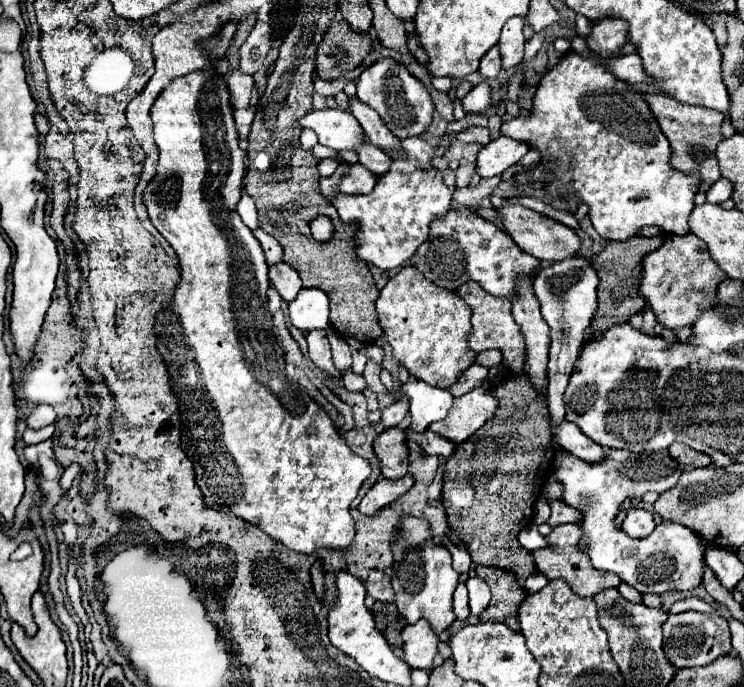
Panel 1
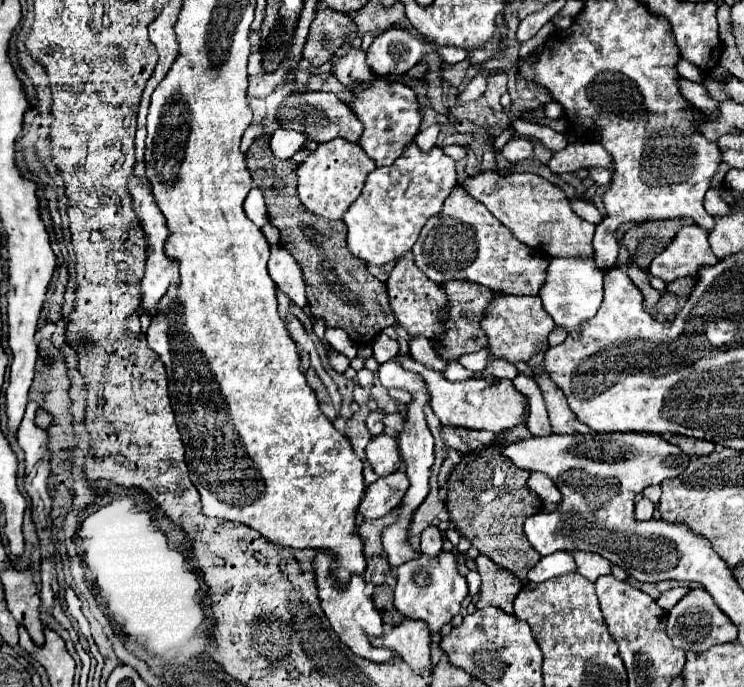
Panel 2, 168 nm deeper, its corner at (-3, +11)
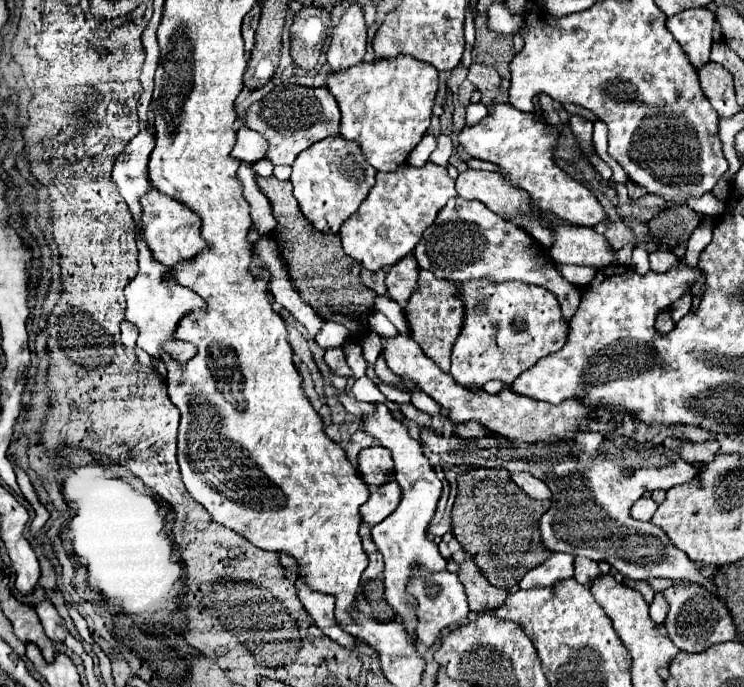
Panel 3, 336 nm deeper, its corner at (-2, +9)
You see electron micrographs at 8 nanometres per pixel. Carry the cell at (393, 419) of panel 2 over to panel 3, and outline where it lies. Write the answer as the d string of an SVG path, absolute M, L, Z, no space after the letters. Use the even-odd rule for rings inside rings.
M336 390L336 394L338 394L342 406L346 408L346 412L350 412L350 414L352 414L354 418L358 418L358 420L364 420L366 416L372 416L372 414L376 412L376 404L372 404L372 402L360 402L360 400L356 400L350 392L340 392L340 390Z

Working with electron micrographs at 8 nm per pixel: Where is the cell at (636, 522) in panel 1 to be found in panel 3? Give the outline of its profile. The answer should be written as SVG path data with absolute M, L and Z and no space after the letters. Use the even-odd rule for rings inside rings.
M640 498L640 500L632 506L630 514L632 514L632 518L646 522L646 520L652 520L656 508L658 508L658 506L656 506L656 502L654 502L652 498Z

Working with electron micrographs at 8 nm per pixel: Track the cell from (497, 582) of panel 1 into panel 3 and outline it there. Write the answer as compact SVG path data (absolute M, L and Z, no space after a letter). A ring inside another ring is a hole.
M468 558L466 562L460 564L458 576L460 576L460 580L462 580L464 588L466 588L468 606L474 612L480 612L484 608L496 610L496 606L500 606L508 596L506 590L496 588L486 580L486 576L478 570L474 558Z

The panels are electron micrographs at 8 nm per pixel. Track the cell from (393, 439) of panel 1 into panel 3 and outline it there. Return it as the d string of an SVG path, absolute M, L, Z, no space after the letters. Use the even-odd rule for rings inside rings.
M384 446L362 448L358 454L358 472L366 484L386 484L394 478L394 460Z

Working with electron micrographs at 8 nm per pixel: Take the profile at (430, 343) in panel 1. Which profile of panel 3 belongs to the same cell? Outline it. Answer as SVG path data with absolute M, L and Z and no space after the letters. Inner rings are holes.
M408 254L390 268L390 272L386 274L386 288L388 288L388 296L402 310L406 310L410 296L418 288L418 264L412 254Z

